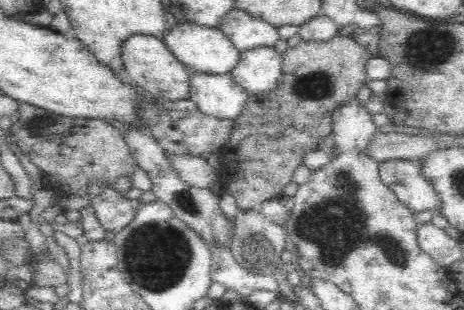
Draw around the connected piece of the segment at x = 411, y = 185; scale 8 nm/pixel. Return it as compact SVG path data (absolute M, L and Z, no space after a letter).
M390 159L379 162L382 183L411 213L431 211L436 214L443 207L443 198L431 181L422 175L417 160Z

